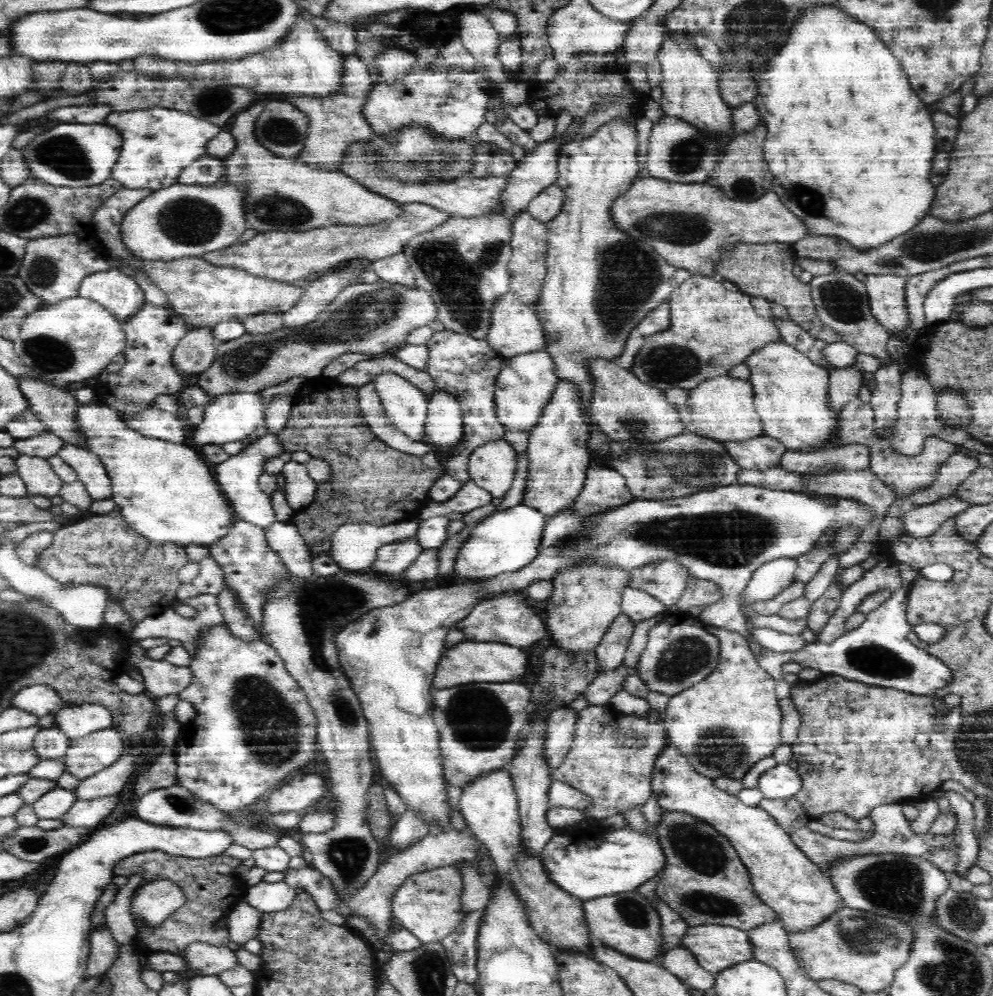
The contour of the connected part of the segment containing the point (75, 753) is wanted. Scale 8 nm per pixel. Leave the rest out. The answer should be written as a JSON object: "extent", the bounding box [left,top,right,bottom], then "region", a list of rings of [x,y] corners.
{"extent":[62,728,124,779],"region":[[[111,728],[92,732],[72,742],[62,759],[67,772],[79,779],[90,778],[103,768],[116,764],[124,754],[124,735]]]}

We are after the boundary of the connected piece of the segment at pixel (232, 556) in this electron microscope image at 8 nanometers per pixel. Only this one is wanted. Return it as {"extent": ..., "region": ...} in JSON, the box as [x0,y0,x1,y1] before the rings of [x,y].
{"extent":[208,520,291,643],"region":[[[236,520],[224,538],[220,537],[208,547],[211,557],[224,571],[225,583],[228,583],[236,599],[244,605],[248,617],[252,619],[252,625],[258,629],[262,641],[267,643],[263,632],[262,602],[266,602],[266,594],[274,589],[274,578],[286,578],[286,574],[291,572],[280,562],[276,552],[268,546],[265,529],[250,522]]]}

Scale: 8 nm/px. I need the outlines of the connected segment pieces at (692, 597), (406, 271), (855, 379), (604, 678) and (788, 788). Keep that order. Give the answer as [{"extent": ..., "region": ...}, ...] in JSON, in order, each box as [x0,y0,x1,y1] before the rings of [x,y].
[{"extent":[677,577,723,614],"region":[[[690,577],[688,586],[677,602],[679,614],[686,613],[692,606],[710,606],[717,603],[723,597],[722,589],[715,582],[706,579]]]},{"extent":[371,253,416,289],"region":[[[403,253],[372,261],[371,263],[372,270],[378,275],[380,281],[400,284],[404,287],[410,287],[410,289],[416,287],[416,279]]]},{"extent":[829,366,864,412],"region":[[[855,366],[847,369],[834,368],[829,376],[830,409],[842,412],[850,399],[863,393],[863,380],[864,371]]]},{"extent":[583,663,629,705],"region":[[[622,663],[617,669],[600,673],[583,693],[589,705],[606,705],[625,688],[626,677],[629,675],[628,665]]]},{"extent":[757,764,802,798],"region":[[[777,764],[760,776],[757,787],[764,798],[792,798],[802,788],[802,779],[798,770],[790,768],[789,764]]]}]

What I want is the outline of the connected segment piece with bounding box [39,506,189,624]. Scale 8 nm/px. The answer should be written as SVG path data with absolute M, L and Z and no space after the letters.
M118 506L108 514L89 512L73 523L54 527L39 558L42 570L60 582L92 582L104 587L108 601L112 599L122 606L136 624L145 618L158 616L173 606L178 600L176 591L181 585L178 571L189 563L185 545L150 541L126 523Z

